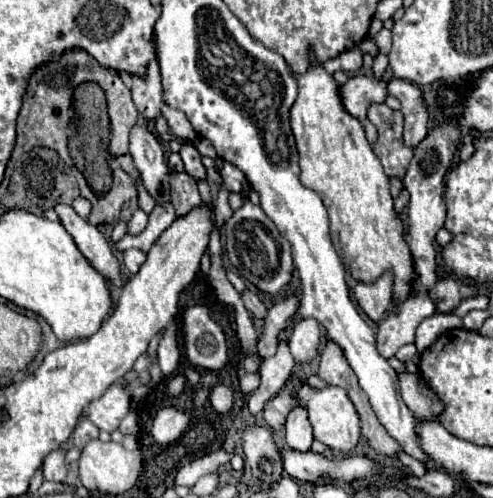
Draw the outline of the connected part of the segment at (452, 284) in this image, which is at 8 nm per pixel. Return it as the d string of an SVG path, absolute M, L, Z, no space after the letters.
M448 276L444 280L438 280L438 296L442 296L442 304L438 304L438 314L446 314L456 308L464 298L476 296L476 288Z

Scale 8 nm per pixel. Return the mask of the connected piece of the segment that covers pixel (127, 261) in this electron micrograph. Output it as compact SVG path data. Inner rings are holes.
M130 248L130 250L124 250L124 266L134 274L138 272L138 268L146 262L146 254L136 250L136 248Z

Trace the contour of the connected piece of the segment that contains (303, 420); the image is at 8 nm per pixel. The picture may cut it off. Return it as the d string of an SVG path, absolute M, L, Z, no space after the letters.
M298 404L290 410L284 428L286 428L286 444L292 450L298 450L298 452L310 450L310 444L314 440L312 438L312 426L308 420L308 410L302 404Z

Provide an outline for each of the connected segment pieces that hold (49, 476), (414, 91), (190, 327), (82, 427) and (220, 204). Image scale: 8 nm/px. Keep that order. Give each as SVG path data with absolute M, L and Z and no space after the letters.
M58 448L54 452L50 452L44 460L44 480L50 482L64 482L66 474L68 474L68 462L66 462L66 450Z
M392 80L388 94L398 98L404 114L404 140L412 148L428 134L428 108L420 88L406 80Z
M192 306L184 312L184 346L190 364L220 370L228 360L224 330L212 320L208 306Z
M80 418L74 432L72 432L72 440L78 448L84 448L88 440L98 438L98 428L88 420L88 418Z
M220 188L218 198L216 198L216 222L218 222L218 226L232 216L232 210L230 210L230 204L228 204L228 194L230 194L230 190Z

